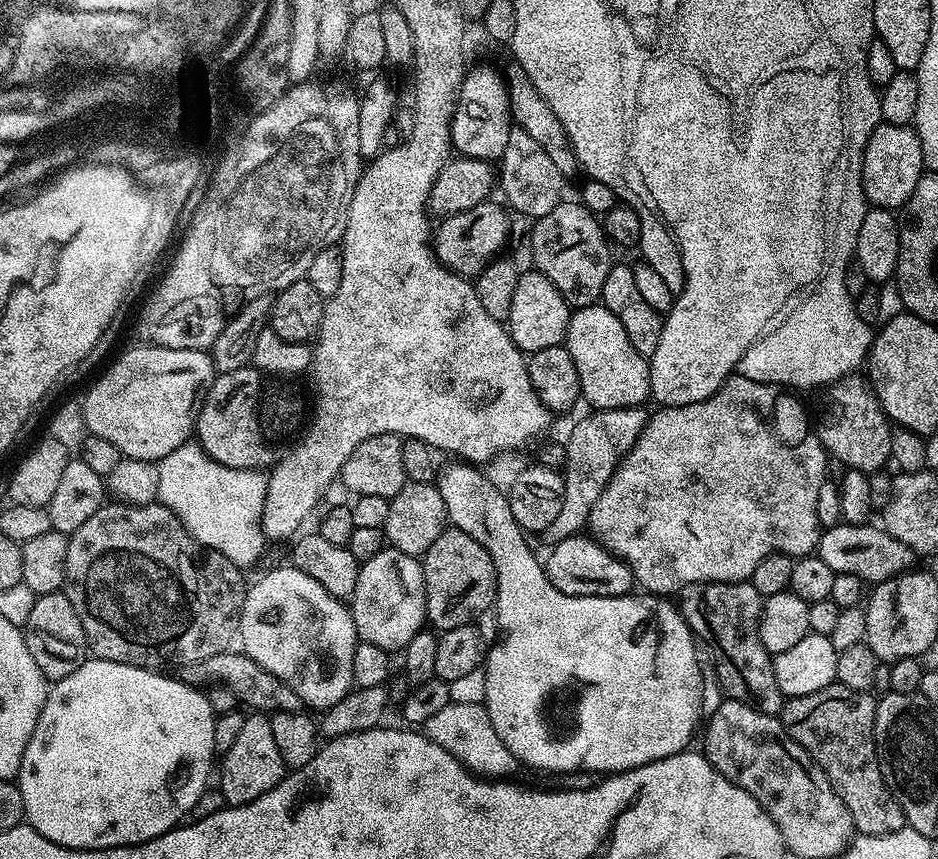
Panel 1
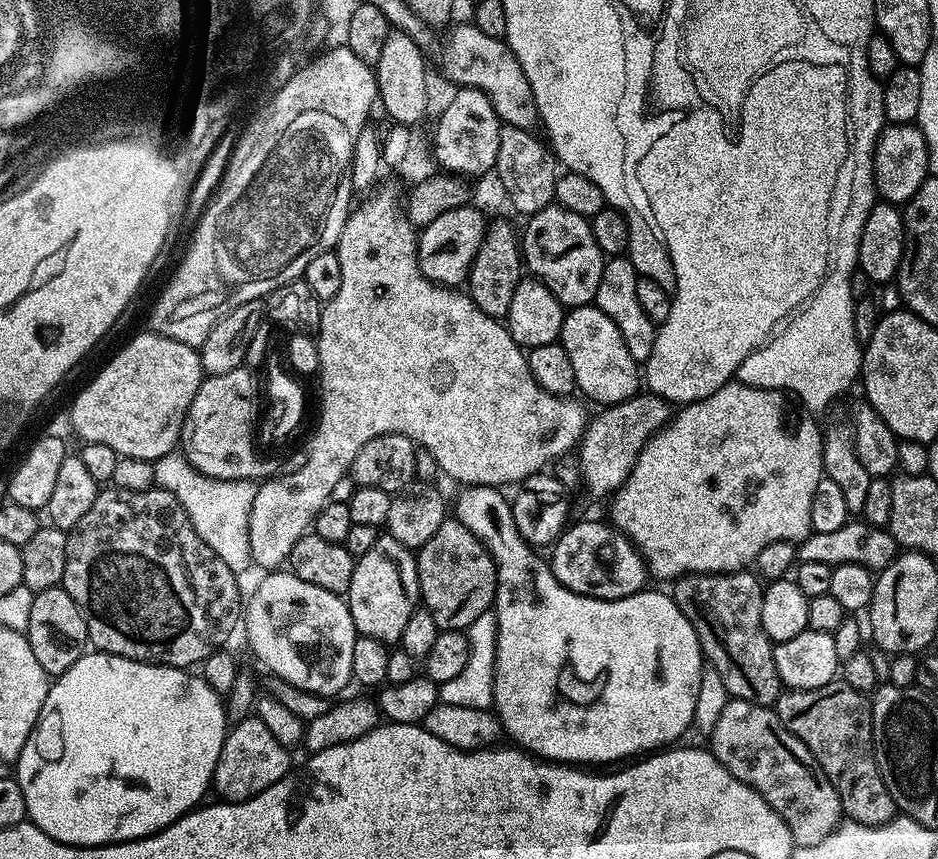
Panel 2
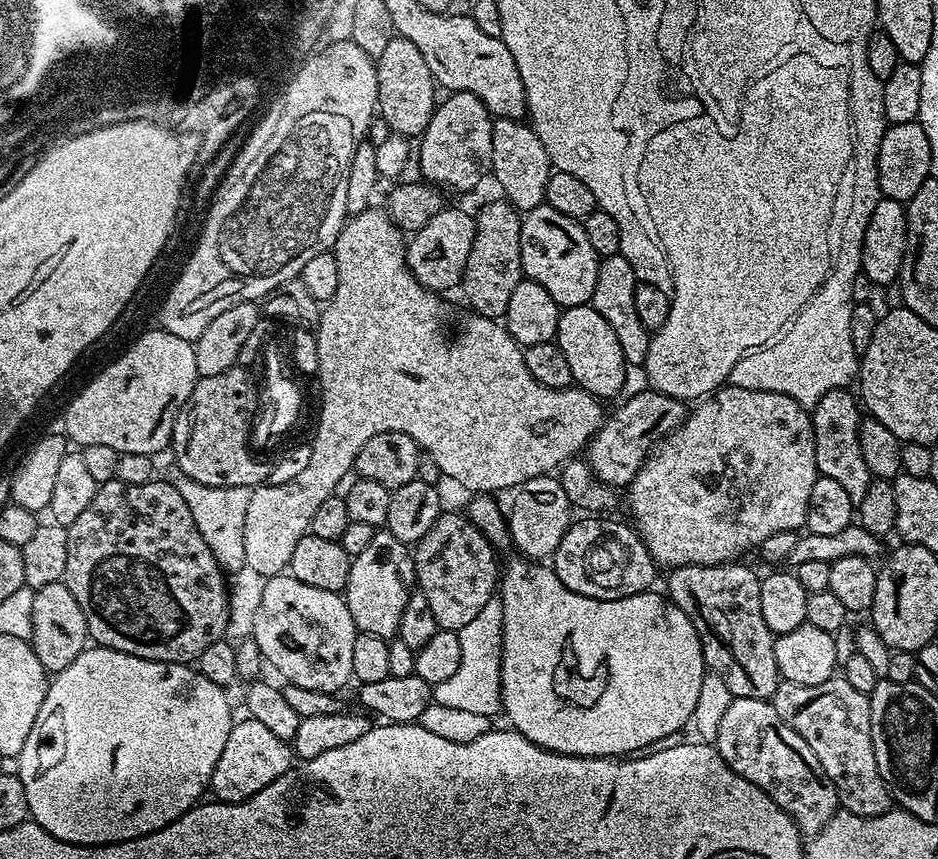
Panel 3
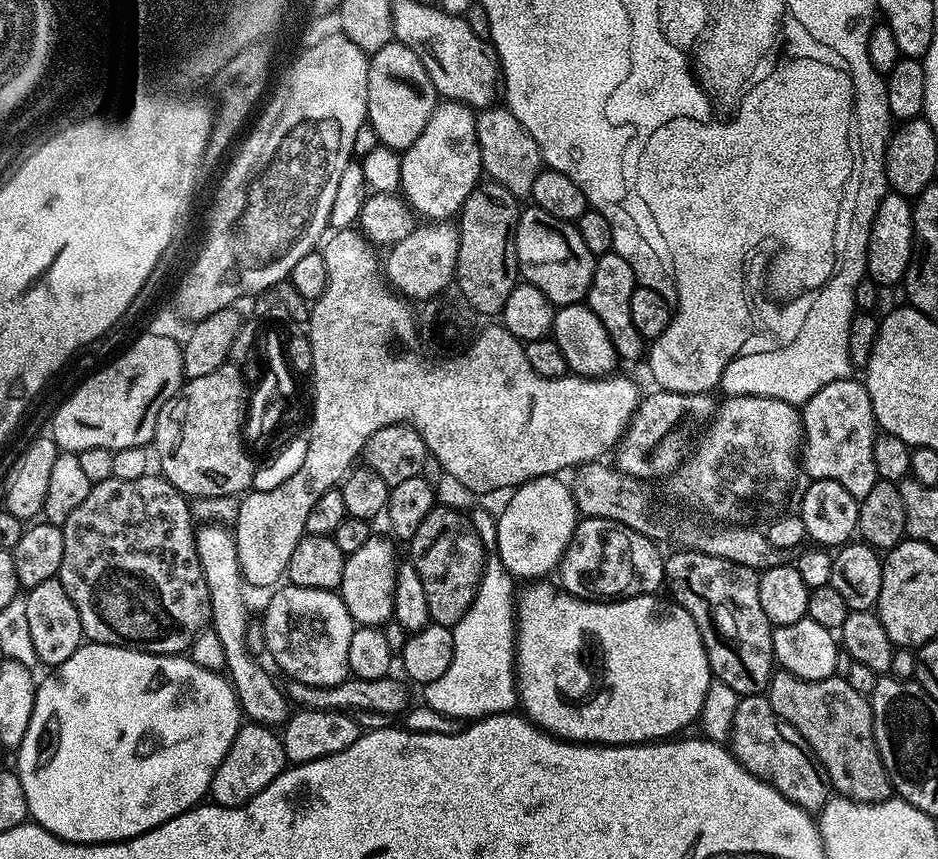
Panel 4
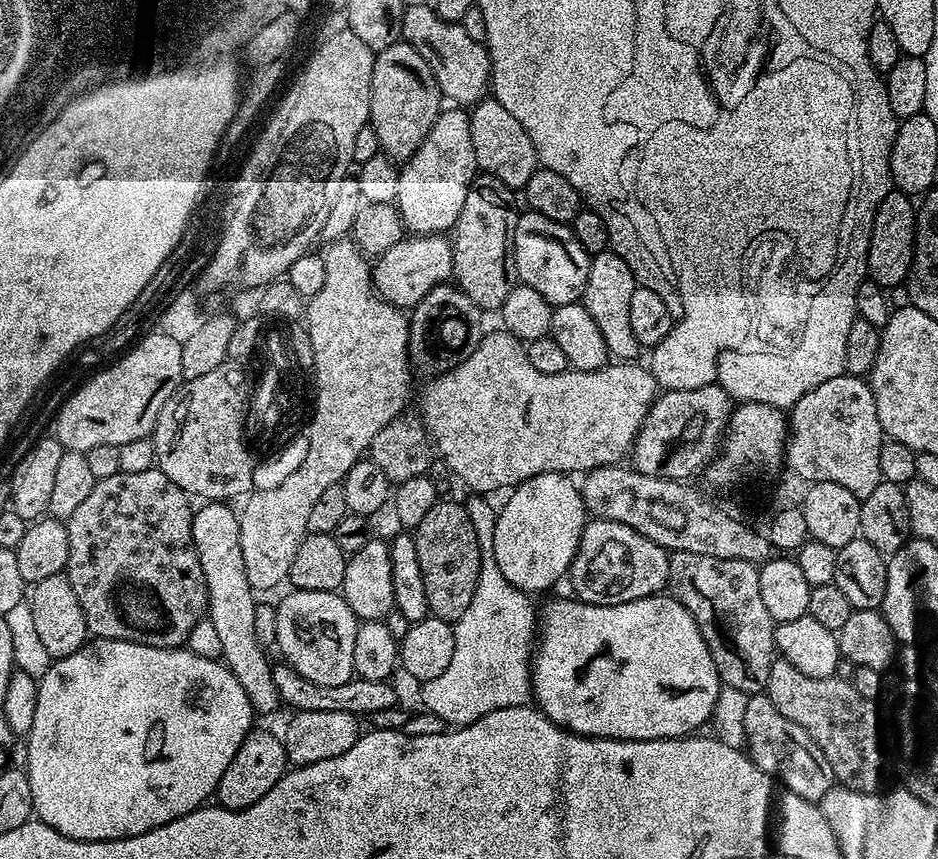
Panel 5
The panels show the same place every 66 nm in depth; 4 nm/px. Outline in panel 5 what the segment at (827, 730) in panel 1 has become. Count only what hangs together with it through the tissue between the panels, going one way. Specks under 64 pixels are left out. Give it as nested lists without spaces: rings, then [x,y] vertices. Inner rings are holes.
[[[783,658],[773,659],[770,666],[770,678],[766,694],[770,702],[774,702],[774,710],[782,714],[782,718],[790,718],[822,750],[822,758],[830,762],[832,779],[839,787],[849,788],[855,792],[880,792],[885,787],[884,768],[886,772],[886,756],[882,751],[882,733],[880,731],[880,714],[877,705],[873,701],[862,698],[858,690],[854,690],[851,680],[840,680],[836,676],[826,678],[810,678],[802,674],[802,670],[794,670],[790,662]]]

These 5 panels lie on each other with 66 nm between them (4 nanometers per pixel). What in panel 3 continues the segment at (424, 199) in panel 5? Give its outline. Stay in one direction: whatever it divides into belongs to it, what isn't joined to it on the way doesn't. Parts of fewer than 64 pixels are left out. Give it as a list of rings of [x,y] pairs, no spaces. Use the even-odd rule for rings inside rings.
[[[453,92],[445,95],[432,110],[432,117],[422,135],[420,143],[420,172],[425,181],[441,189],[457,188],[460,192],[468,192],[489,171],[492,163],[492,121],[494,119],[487,106],[474,94],[469,92]]]

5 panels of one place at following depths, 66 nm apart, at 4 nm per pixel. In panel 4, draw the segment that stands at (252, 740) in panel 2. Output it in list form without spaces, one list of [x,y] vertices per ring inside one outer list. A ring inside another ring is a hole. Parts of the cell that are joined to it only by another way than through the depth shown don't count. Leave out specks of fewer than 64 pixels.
[[[251,722],[241,723],[238,734],[212,779],[210,796],[223,808],[240,808],[246,802],[250,802],[274,778],[278,778],[286,767],[284,758],[284,741],[271,728],[265,728],[263,724]]]

